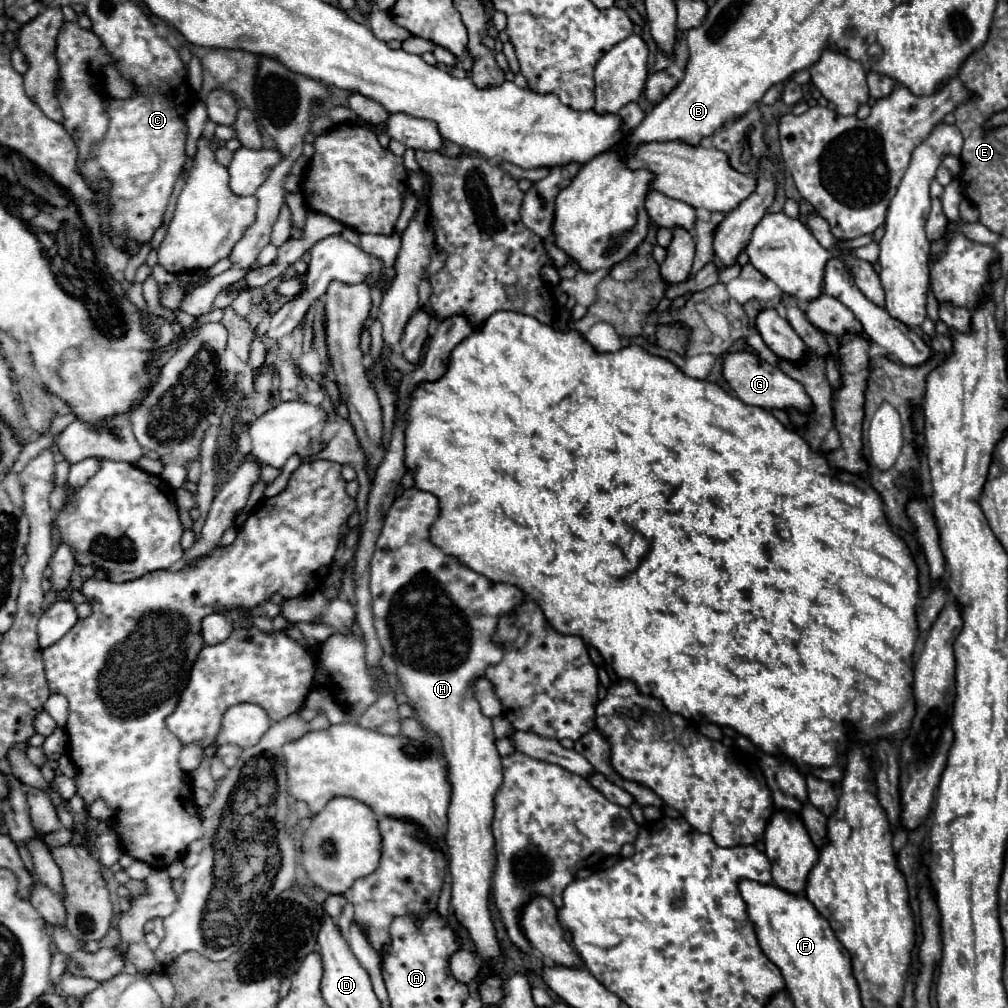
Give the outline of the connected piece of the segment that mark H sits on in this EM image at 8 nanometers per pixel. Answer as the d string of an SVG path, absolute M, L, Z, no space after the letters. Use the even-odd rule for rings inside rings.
M416 487L412 489L406 489L390 507L388 515L386 515L386 521L384 521L384 527L382 527L382 533L376 541L376 553L372 557L372 563L370 563L370 571L372 571L372 579L370 579L370 591L372 591L372 609L374 609L374 623L376 623L376 631L378 631L378 639L382 643L382 649L386 655L394 655L398 659L398 679L402 683L402 689L408 697L410 703L414 703L414 711L420 719L420 723L432 731L434 735L440 737L442 741L442 749L444 749L444 757L448 761L448 767L450 767L450 783L452 783L452 801L450 801L450 809L448 809L448 833L446 833L446 845L448 845L448 853L450 853L450 877L452 877L452 907L454 907L454 913L458 917L458 921L468 929L470 933L470 939L474 941L480 957L486 961L486 963L492 963L496 969L500 969L502 965L502 955L500 955L500 947L498 947L498 941L496 941L496 933L494 933L494 925L492 925L492 919L490 919L490 911L488 911L488 897L490 897L490 885L492 885L492 871L494 871L494 837L492 837L492 819L494 819L494 795L498 793L498 787L502 785L502 757L496 749L496 737L494 737L494 729L492 729L492 721L488 717L484 717L484 713L480 711L480 703L476 701L474 697L474 689L470 683L474 683L476 679L484 677L486 669L490 665L498 665L500 663L500 657L504 657L504 649L500 643L492 643L492 637L496 633L496 625L498 625L498 619L502 615L512 615L524 601L524 593L514 587L514 585L508 585L508 583L494 583L490 579L486 579L484 575L468 569L466 565L462 565L456 557L450 557L446 553L442 553L436 545L432 545L430 541L430 527L432 523L436 521L440 513L440 507L438 507L438 497L434 497L432 493L428 491L420 491Z

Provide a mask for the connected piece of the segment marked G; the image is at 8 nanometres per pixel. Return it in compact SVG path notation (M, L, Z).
M730 353L724 359L724 379L746 405L762 409L800 409L800 413L812 413L812 399L808 393L804 393L804 387L796 379L788 377L782 369L762 361L756 353Z

